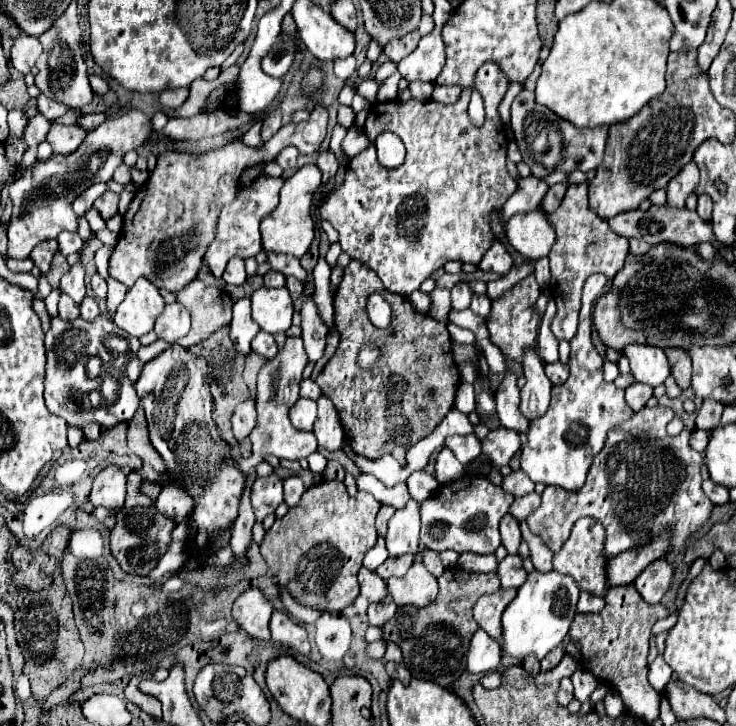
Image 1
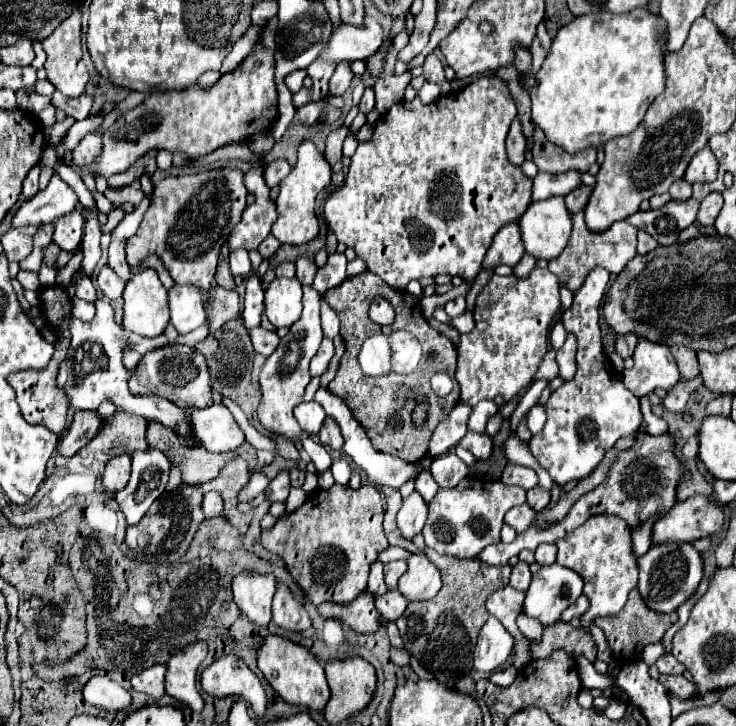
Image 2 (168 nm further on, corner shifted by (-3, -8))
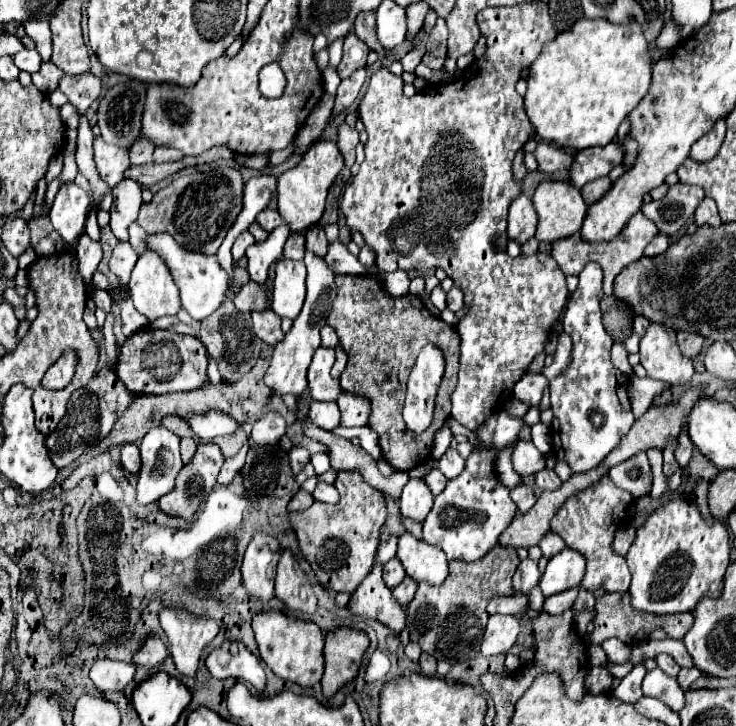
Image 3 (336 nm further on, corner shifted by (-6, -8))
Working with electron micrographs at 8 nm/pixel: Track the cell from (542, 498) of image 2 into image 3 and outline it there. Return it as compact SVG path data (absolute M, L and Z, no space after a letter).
M543 469L535 475L535 483L541 491L557 491L557 487L561 487L561 479L557 477L555 471L549 471L549 469Z

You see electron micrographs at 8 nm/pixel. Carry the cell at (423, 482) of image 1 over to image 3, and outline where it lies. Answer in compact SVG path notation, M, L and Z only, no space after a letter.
M433 469L433 471L425 477L425 483L427 483L427 487L431 489L431 493L433 493L433 495L439 495L439 493L445 489L447 479L443 477L443 473L441 473L439 469Z

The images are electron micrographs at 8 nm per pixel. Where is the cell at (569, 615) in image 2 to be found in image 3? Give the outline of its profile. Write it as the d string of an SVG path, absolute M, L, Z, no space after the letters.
M577 587L563 591L563 593L557 593L557 595L551 595L545 599L545 611L551 615L561 615L561 611L567 611L573 607L577 595L579 595Z

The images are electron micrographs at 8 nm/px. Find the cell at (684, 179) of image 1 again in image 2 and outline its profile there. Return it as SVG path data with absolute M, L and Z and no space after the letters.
M706 145L690 161L684 179L688 179L690 183L696 183L696 181L714 181L716 175L718 175L718 161L716 161L712 149Z

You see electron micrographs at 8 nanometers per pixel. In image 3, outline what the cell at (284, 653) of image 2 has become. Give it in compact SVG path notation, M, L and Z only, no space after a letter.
M279 611L257 613L253 617L255 641L259 645L259 655L263 663L283 681L297 683L301 687L313 687L323 677L323 633L315 623L305 623L289 619Z

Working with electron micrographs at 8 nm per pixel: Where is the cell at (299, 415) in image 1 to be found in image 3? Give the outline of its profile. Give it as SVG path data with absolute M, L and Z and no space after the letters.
M311 401L309 405L309 415L313 425L325 429L325 431L333 431L339 425L339 407L337 403L323 403L323 401Z

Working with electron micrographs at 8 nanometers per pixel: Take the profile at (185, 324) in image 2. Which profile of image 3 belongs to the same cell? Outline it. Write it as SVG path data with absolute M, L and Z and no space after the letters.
M157 233L157 235L147 235L145 239L147 239L149 249L157 251L157 255L161 255L165 265L169 267L173 281L179 287L181 305L187 309L187 313L195 321L203 321L205 317L209 317L213 311L217 311L221 307L221 303L225 299L225 291L227 291L227 275L219 267L217 257L205 257L201 253L191 253L191 251L183 249L181 245L177 245L171 235Z

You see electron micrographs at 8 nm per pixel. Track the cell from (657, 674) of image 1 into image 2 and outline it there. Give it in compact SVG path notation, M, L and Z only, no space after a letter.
M664 653L664 655L656 661L656 667L658 667L660 673L672 673L672 675L680 675L680 673L684 673L684 669L686 669L686 667L682 667L682 663L678 663L678 661L674 659L674 655L670 655L670 653Z

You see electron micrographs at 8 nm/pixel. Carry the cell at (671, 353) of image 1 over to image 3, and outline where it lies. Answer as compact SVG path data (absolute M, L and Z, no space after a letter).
M683 331L677 333L677 345L687 359L695 359L703 351L703 343L705 343L705 339L701 335L683 333Z

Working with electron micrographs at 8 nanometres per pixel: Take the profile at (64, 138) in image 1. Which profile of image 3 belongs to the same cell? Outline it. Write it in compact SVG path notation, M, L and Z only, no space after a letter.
M95 137L93 147L95 147L95 165L99 177L109 187L115 187L119 181L123 181L123 171L129 167L127 151L107 145L101 137Z

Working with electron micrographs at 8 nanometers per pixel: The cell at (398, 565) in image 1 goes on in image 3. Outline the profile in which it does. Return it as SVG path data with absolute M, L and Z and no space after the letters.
M393 557L387 565L383 565L383 579L391 589L397 587L397 583L401 583L401 579L405 579L405 569L397 557Z

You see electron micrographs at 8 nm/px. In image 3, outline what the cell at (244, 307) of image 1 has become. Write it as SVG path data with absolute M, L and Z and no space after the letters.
M281 225L281 227L277 227L273 233L269 233L269 237L267 237L261 245L255 243L253 247L247 249L247 253L245 253L247 259L249 259L247 271L249 271L249 275L251 275L251 281L265 285L269 265L281 257L283 245L285 245L289 233L291 233L289 227L287 227L287 225Z

